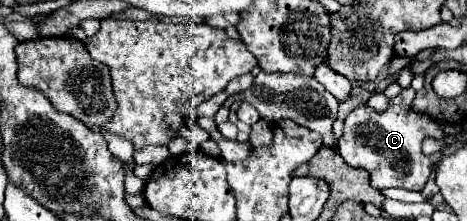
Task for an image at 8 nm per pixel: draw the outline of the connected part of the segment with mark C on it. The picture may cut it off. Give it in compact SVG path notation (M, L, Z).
M407 87L389 101L389 107L383 113L377 113L373 107L365 103L353 109L345 119L343 135L339 139L339 155L351 167L367 169L371 173L371 185L375 189L403 187L411 191L421 191L435 163L443 157L443 151L437 151L433 155L421 153L421 143L427 137L445 139L447 135L439 123L431 121L431 117L421 117L421 113L411 113L413 99L415 91Z

